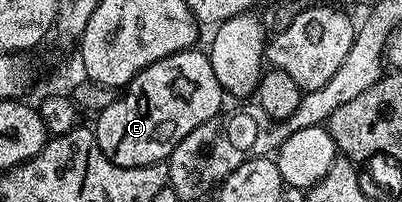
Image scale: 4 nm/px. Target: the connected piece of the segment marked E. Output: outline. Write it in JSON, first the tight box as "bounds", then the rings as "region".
{"bounds":[93,49,225,167],"region":[[[199,49],[189,51],[178,51],[153,65],[149,65],[137,77],[128,83],[120,99],[115,99],[99,115],[99,120],[93,123],[95,140],[113,161],[122,167],[144,167],[154,163],[162,163],[170,159],[175,146],[181,142],[186,135],[193,133],[197,125],[215,118],[224,110],[223,99],[225,92],[217,81],[217,73],[213,73],[210,54],[199,52]]]}

